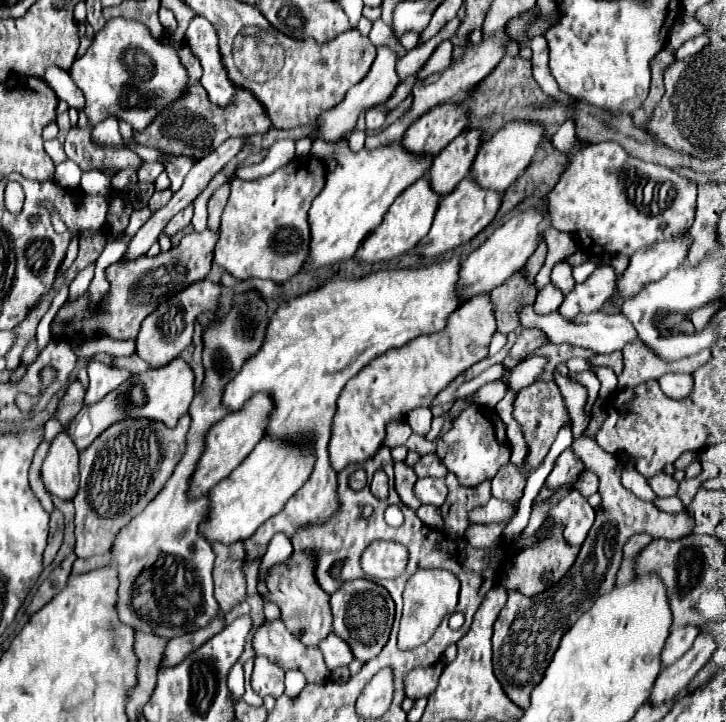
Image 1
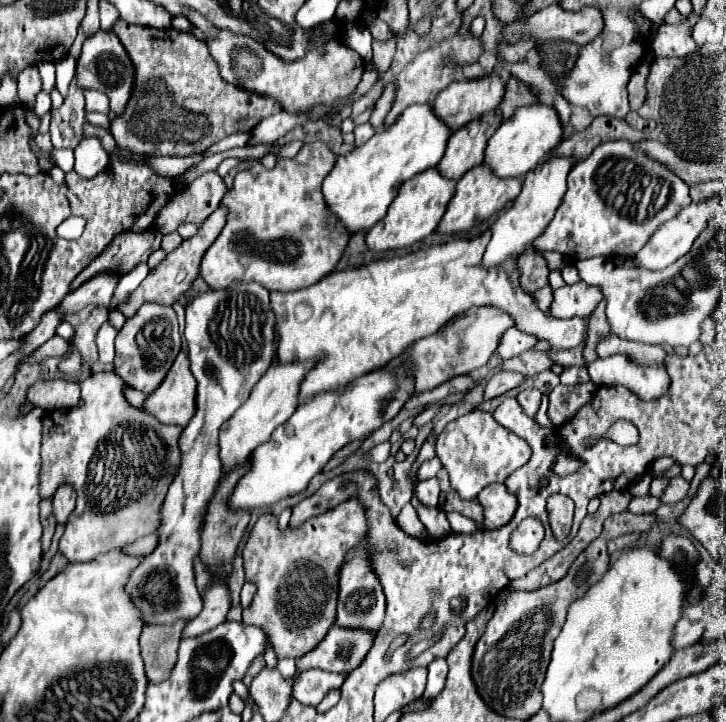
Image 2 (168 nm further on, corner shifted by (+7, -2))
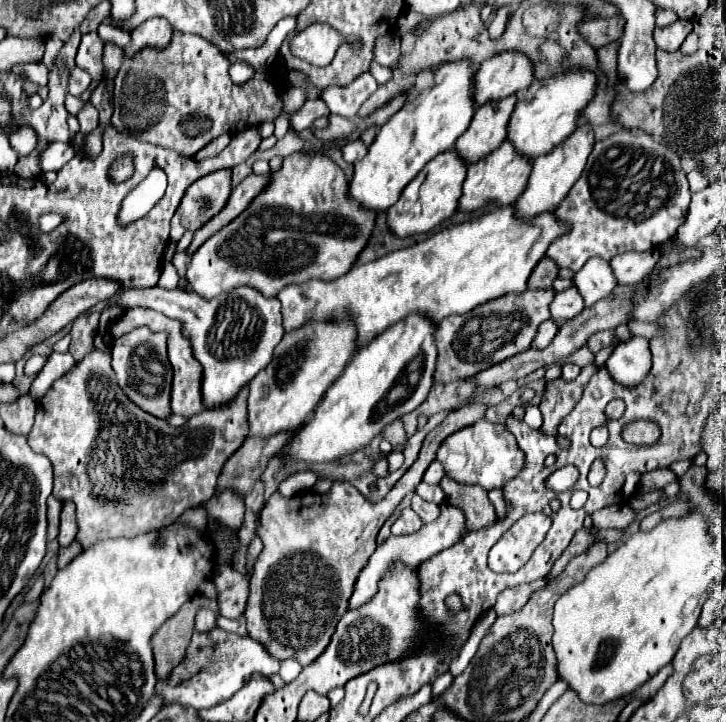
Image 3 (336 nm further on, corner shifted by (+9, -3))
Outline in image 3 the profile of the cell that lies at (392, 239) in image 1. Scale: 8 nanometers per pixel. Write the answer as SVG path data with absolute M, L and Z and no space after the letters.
M455 149L443 151L443 155L431 159L431 163L427 163L427 167L423 167L423 171L419 171L419 175L407 185L407 191L403 191L399 203L395 203L395 207L387 211L391 233L399 237L427 233L437 225L441 225L447 217L451 217L461 197L465 173L467 173L467 161L463 161Z

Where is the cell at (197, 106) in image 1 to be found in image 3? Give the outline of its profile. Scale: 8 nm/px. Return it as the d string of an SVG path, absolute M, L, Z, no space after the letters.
M173 35L167 51L141 51L135 59L123 59L121 71L115 77L113 89L113 123L135 139L169 147L179 155L195 155L215 137L229 133L235 135L247 127L263 121L273 121L281 113L281 91L273 85L271 75L257 71L247 83L233 83L227 73L227 57L207 39L199 35Z

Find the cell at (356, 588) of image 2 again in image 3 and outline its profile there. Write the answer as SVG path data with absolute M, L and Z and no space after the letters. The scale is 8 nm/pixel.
M441 503L439 509L441 509L439 517L437 517L433 523L423 525L419 533L409 535L409 537L395 537L395 535L391 535L385 543L381 543L381 545L377 547L377 551L371 555L367 567L361 571L361 575L359 575L357 583L355 583L355 591L353 591L353 595L351 595L349 609L367 603L367 599L371 599L371 595L375 595L375 587L377 587L379 579L387 573L387 567L391 565L391 561L401 559L403 563L415 567L415 565L419 565L419 563L423 563L423 561L431 559L431 557L437 555L439 551L443 551L443 549L447 549L447 547L451 547L451 545L455 545L455 543L459 543L459 541L463 539L463 535L467 533L467 527L465 527L465 513L463 513L459 507L451 505L451 503Z

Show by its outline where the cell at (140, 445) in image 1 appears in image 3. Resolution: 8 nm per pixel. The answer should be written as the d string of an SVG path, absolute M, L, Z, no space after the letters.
M99 349L87 353L69 373L59 377L37 401L35 425L29 433L29 447L49 457L53 465L53 497L77 505L77 541L87 549L101 539L133 537L149 529L173 525L187 509L203 505L217 487L223 463L243 445L247 429L249 385L243 387L227 405L205 409L191 417L187 427L171 427L163 419L147 415L135 407L117 385L111 369L111 355Z

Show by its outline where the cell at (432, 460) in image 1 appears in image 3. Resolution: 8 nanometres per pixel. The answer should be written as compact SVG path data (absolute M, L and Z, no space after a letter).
M433 461L433 463L429 465L429 469L425 471L425 475L423 475L423 481L429 483L429 485L437 485L437 483L443 479L443 475L445 475L443 467L441 467L437 461Z

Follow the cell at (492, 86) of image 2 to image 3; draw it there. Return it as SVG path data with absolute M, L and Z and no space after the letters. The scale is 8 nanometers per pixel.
M503 51L481 63L475 75L477 107L527 89L535 81L535 65L523 51Z

